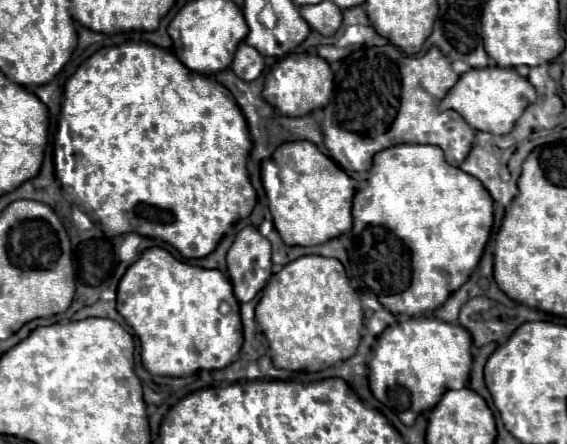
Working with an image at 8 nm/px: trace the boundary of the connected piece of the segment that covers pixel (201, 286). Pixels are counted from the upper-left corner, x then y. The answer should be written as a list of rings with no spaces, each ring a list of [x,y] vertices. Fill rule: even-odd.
[[[149,248],[149,250],[145,250],[141,254],[141,258],[127,268],[127,272],[123,274],[123,278],[119,282],[119,288],[117,288],[117,312],[125,318],[125,322],[139,336],[143,366],[145,366],[145,370],[149,374],[155,374],[155,376],[191,376],[191,374],[195,374],[199,370],[219,370],[219,368],[225,368],[225,366],[229,366],[231,362],[237,360],[239,350],[241,350],[241,344],[243,344],[243,326],[241,326],[241,316],[239,316],[239,302],[233,296],[233,288],[231,288],[229,278],[223,272],[219,272],[219,270],[205,270],[205,268],[199,268],[199,266],[191,266],[187,262],[181,262],[175,256],[171,256],[171,252],[167,252],[163,248]],[[221,302],[227,302],[231,306],[231,312],[229,314],[221,314],[219,312],[219,304]]]

